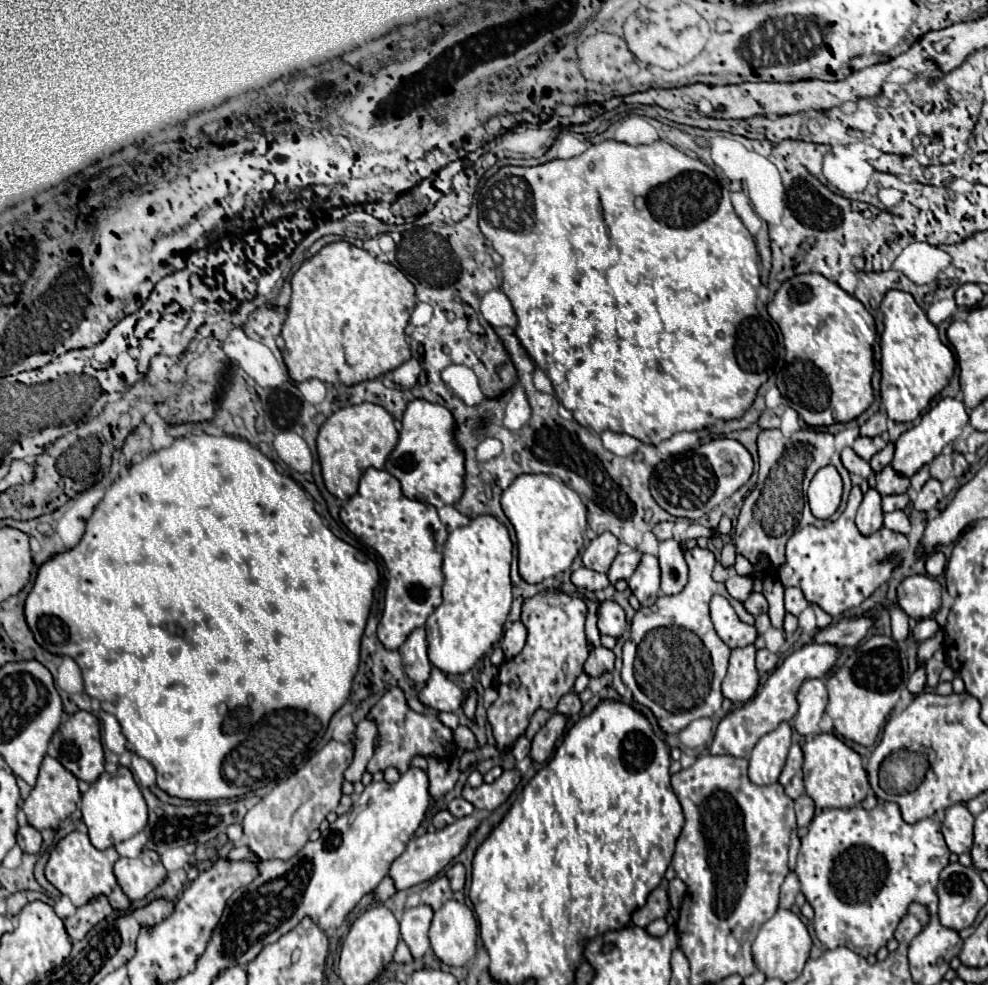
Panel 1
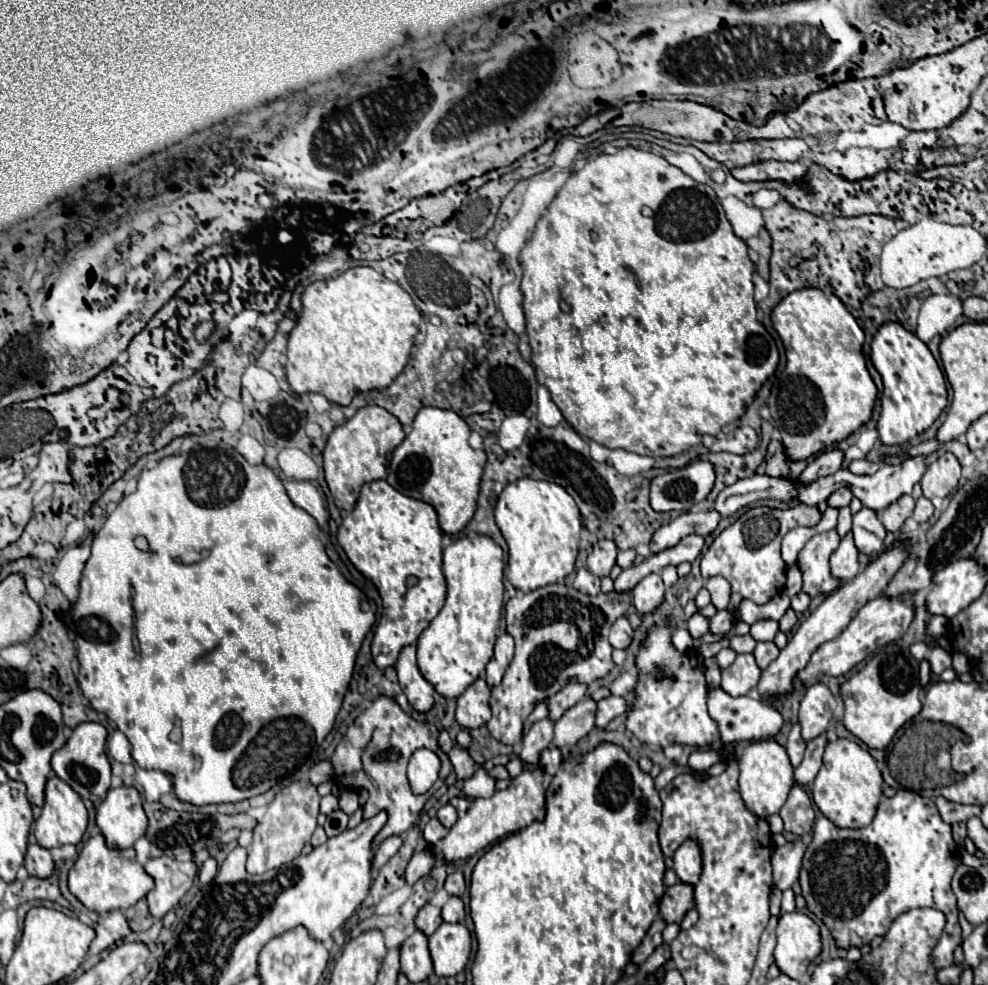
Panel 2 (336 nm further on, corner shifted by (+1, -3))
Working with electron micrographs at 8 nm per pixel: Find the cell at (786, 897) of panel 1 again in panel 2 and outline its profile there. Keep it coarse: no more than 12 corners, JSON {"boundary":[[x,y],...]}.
{"boundary":[[800,839],[776,847],[774,885],[780,891],[798,881],[804,849]]}

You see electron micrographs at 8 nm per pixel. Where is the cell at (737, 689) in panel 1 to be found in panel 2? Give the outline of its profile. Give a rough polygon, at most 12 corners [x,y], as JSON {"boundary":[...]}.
{"boundary":[[740,653],[722,669],[722,689],[732,697],[756,689],[754,655]]}

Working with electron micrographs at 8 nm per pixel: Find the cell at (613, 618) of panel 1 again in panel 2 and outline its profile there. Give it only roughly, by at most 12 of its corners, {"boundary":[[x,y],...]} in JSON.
{"boundary":[[626,617],[616,619],[608,641],[614,649],[626,649],[632,627]]}

